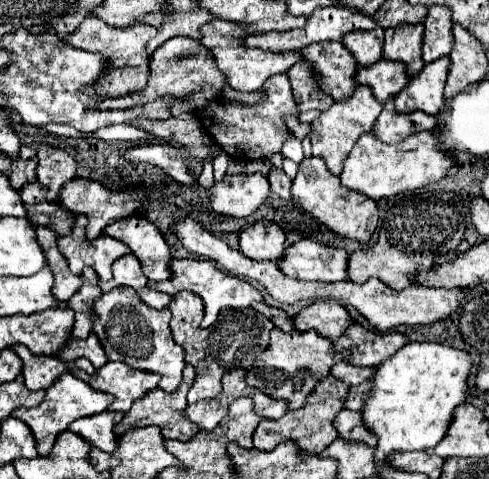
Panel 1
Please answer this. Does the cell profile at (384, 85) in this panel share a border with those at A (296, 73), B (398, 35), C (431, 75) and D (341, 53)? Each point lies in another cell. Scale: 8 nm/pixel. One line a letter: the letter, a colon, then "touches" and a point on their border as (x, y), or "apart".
A: apart
B: touches (398, 62)
C: touches (402, 88)
D: touches (354, 76)

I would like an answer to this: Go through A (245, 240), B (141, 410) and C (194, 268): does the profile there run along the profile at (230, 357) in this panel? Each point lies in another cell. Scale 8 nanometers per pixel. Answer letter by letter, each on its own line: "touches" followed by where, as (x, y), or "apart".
A: apart
B: touches (193, 383)
C: touches (204, 307)

